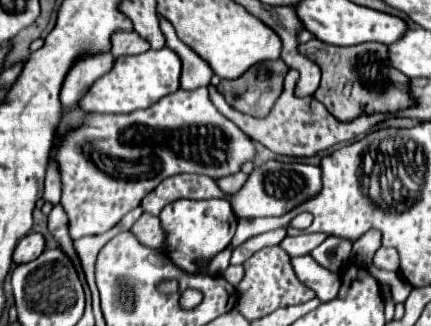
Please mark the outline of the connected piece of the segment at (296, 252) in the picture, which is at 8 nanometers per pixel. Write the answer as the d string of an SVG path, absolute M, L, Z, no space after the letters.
M311 233L311 235L297 235L297 237L285 237L279 247L287 251L289 257L301 257L311 253L317 245L321 245L327 239L325 233Z

